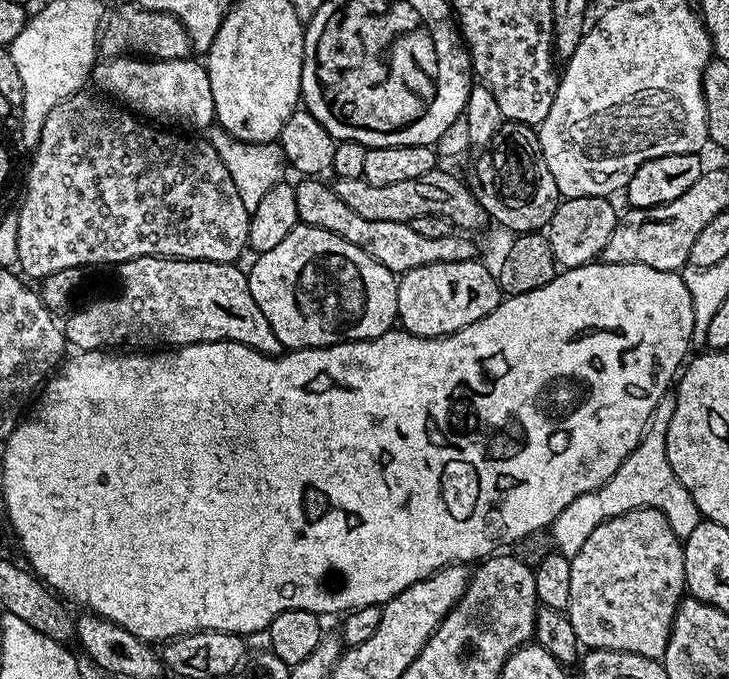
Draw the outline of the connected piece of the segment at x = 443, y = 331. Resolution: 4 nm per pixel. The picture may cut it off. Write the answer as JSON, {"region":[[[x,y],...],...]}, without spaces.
{"region":[[[479,259],[466,262],[434,262],[430,266],[418,266],[399,277],[398,324],[403,331],[415,336],[449,336],[490,314],[500,305],[502,293],[493,269],[480,264]]]}

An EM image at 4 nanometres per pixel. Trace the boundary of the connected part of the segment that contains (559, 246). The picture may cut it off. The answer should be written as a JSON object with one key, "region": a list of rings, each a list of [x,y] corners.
{"region":[[[570,196],[561,199],[554,210],[546,229],[546,238],[550,242],[553,258],[561,269],[577,268],[601,259],[604,251],[609,251],[613,243],[618,212],[607,196]]]}

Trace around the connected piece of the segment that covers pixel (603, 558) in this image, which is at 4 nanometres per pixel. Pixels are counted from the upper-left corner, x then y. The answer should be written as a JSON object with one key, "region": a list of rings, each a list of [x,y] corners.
{"region":[[[635,508],[618,518],[610,518],[590,534],[582,550],[570,559],[570,602],[566,611],[578,642],[588,650],[622,650],[660,660],[670,642],[676,611],[686,596],[684,545],[675,536],[666,514],[656,508]]]}

